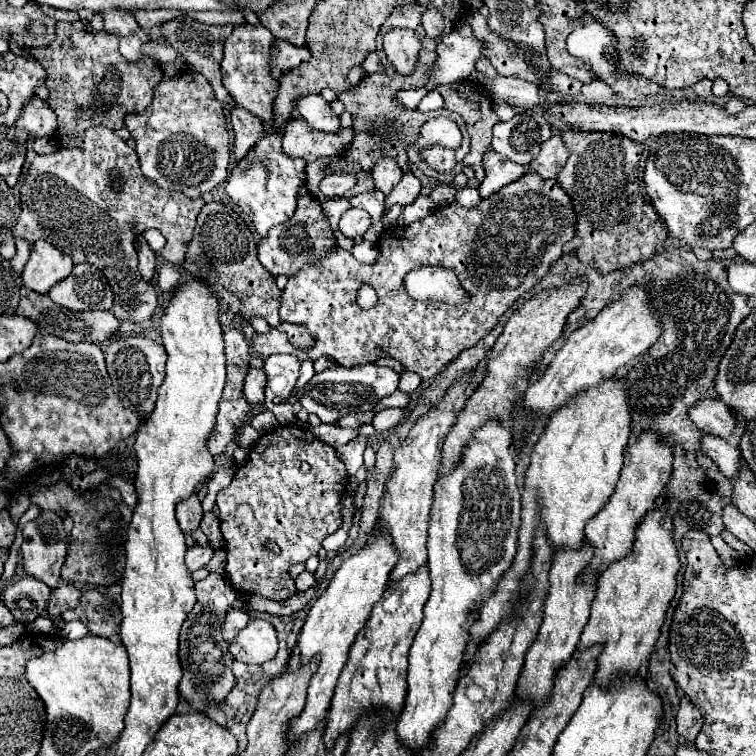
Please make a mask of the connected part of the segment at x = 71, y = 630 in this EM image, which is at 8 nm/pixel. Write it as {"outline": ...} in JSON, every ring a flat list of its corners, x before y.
{"outline":[[68,622,62,626,62,636,66,640,74,640,74,638,80,638,86,634,88,634,88,628,82,622]]}

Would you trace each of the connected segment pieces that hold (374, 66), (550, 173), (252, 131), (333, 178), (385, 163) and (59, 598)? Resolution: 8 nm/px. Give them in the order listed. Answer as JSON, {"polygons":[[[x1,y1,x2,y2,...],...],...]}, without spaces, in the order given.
{"polygons":[[[372,52,372,54,366,58,364,70,366,70,368,74,382,74,382,72,384,72,384,66,382,66,382,62,380,62,380,58,378,58,376,52]],[[552,136,544,142,540,154,528,168,538,172,542,178,556,178,566,160,568,160,568,148,564,146,560,136]],[[240,106,232,108,230,122,232,122,234,134,236,134,236,138,234,138,234,158,240,160,262,138,264,126,262,126,260,118,252,116,248,110,244,110]],[[334,172,330,176,326,176,320,182,320,192,328,198,334,196,344,196,344,192,348,192,354,184,356,184,356,174,344,174,344,172]],[[382,158,380,162,376,162,376,166,372,168,372,178,376,182,376,188,380,192,384,192,384,196,390,194,390,190,400,182,402,172,396,164,396,160,392,158]],[[62,584,62,586,54,588,52,598,48,600,48,606,46,606,48,616,58,618,62,612,76,608,80,602,80,596,82,596,82,592,74,584]]]}

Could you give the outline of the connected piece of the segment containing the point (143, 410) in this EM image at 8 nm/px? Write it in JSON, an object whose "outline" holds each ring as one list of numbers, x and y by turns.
{"outline":[[118,336,118,338,114,338,114,342,110,342,104,356,106,356,108,374,112,378,112,386,118,394,118,398,122,400,122,404,132,408,134,412,138,412,140,420,148,418,148,414,152,414,156,398,158,398,156,392,164,380,164,368,166,368,164,346,156,344,154,340,146,340,146,338,138,338,138,336]]}

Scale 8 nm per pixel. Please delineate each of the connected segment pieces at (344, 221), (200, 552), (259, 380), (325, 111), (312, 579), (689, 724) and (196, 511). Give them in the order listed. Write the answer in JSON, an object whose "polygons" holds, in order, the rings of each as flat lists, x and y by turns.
{"polygons":[[[350,208,350,210,346,210,346,212,342,214,338,228,340,228,340,232,342,232,346,238,362,236,362,234,370,228,370,216,368,216,364,210]],[[202,544,190,546,188,552,186,552,186,566,188,566,188,570,194,572,198,568,204,568,208,564,208,560,212,558,212,554,214,554,214,550,208,544,206,546,202,546]],[[250,368,244,378,244,396,250,406,260,406,264,402,264,386,266,386,264,370]],[[304,94,294,100,296,112,316,130,336,132,340,128,338,116,332,112,330,104,320,94]],[[304,570,298,578,296,578,296,588,298,590,308,590,308,588,312,588,316,584,316,576,312,574,312,572,308,572,308,570]],[[682,698,680,706,678,706,678,714,676,714,676,724,678,724,678,734,686,740,696,740,696,734,702,728,702,714,700,710,688,700]],[[192,496,192,498,186,498,184,502,178,502,176,504,176,518,178,518,180,528,186,534,190,534,194,528,198,528,200,520,202,520,202,506,200,506,198,498]]]}

